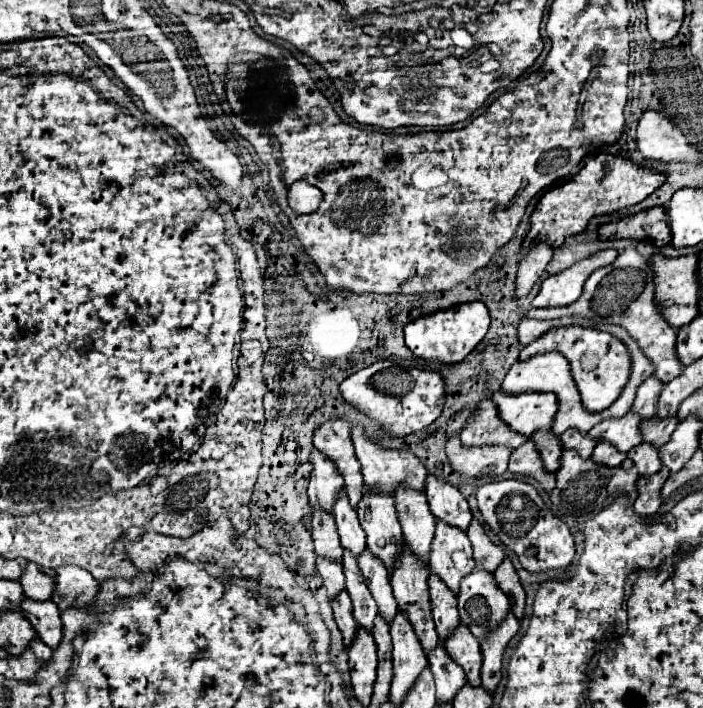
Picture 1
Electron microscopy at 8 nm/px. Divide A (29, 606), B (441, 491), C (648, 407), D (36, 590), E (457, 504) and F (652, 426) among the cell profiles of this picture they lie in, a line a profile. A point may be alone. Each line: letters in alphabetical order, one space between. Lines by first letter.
A
B E
C
D
F

